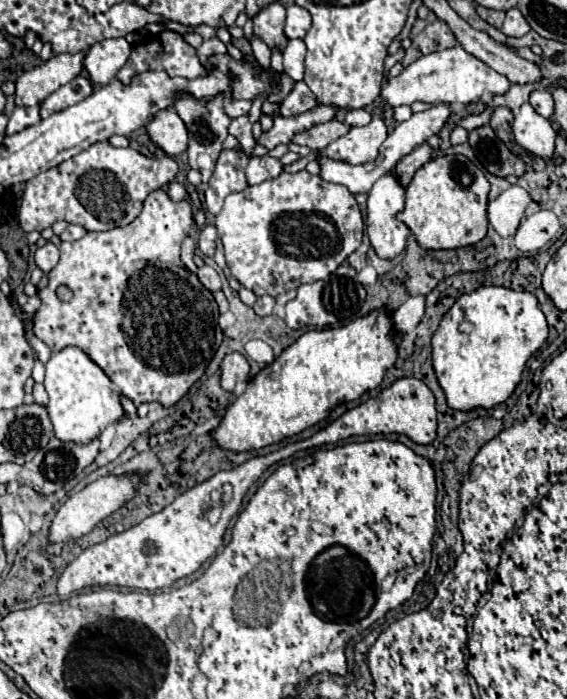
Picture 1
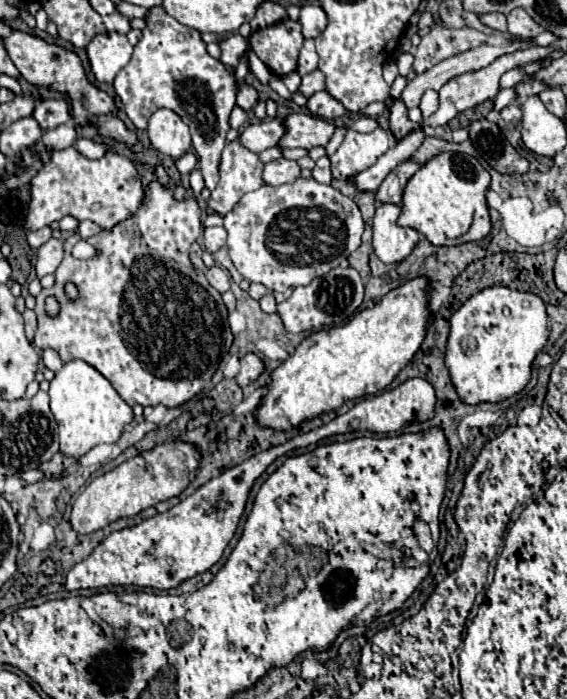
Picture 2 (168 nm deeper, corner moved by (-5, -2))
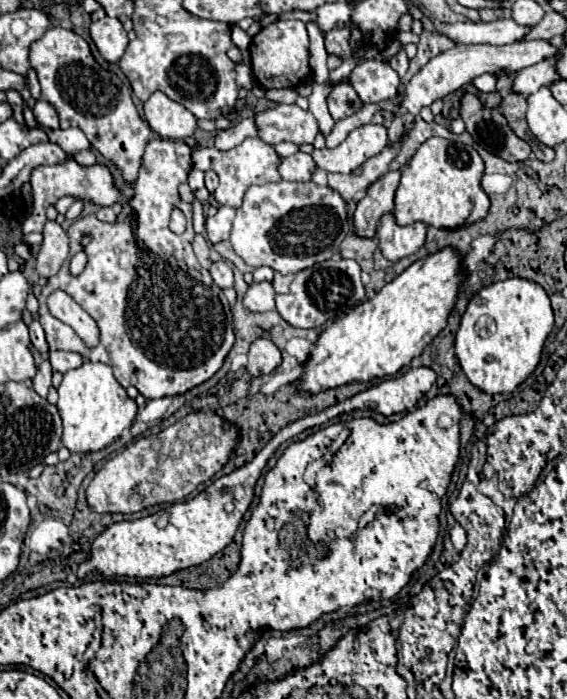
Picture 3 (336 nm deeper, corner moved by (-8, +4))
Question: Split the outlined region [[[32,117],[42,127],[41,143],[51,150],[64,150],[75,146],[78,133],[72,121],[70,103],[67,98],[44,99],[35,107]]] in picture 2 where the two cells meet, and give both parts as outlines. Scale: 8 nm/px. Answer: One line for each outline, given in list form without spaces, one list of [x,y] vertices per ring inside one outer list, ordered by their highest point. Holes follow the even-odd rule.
[[[67,98],[44,99],[35,107],[32,117],[38,121],[42,130],[55,129],[63,123],[71,122],[73,114]]]
[[[66,122],[62,126],[55,129],[43,130],[41,143],[45,148],[51,150],[64,150],[68,147],[75,146],[78,138],[78,133],[75,129],[75,122]]]

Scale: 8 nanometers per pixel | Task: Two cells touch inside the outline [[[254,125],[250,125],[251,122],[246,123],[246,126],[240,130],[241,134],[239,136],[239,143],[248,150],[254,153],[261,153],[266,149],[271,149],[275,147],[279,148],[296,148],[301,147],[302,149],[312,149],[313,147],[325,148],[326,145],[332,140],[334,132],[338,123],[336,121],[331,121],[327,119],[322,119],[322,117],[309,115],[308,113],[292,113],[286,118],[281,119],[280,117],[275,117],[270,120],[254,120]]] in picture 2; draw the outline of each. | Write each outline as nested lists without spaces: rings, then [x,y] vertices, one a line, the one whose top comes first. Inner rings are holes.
[[[292,113],[285,118],[286,134],[280,140],[279,148],[312,149],[325,148],[332,140],[338,123],[308,113]]]
[[[275,117],[270,120],[254,120],[246,123],[240,130],[239,143],[254,153],[261,153],[266,149],[279,147],[282,136],[286,134],[285,118]]]

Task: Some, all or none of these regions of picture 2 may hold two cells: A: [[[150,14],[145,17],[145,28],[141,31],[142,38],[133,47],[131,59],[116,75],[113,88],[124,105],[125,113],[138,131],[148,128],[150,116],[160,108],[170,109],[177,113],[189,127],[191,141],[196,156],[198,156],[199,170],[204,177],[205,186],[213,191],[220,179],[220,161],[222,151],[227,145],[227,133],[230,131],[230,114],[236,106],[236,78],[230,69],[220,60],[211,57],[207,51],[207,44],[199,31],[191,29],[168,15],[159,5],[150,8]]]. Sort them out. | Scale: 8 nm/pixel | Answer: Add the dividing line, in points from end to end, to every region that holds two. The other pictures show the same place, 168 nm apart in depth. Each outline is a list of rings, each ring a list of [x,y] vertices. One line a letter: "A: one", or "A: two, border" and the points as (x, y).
A: one

